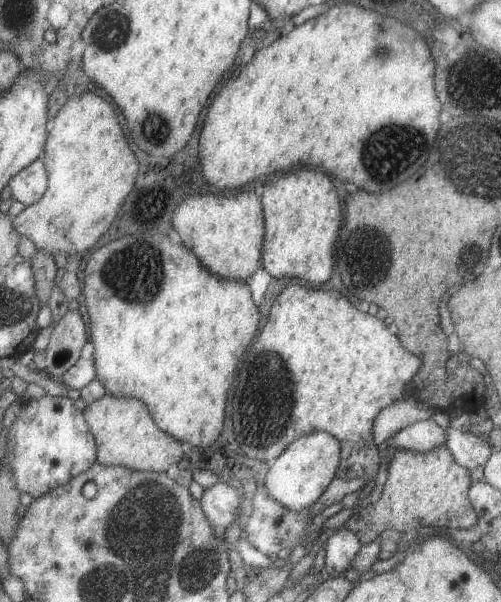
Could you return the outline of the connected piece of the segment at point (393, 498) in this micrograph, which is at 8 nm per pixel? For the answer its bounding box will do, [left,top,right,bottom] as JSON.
[343,445,477,545]

